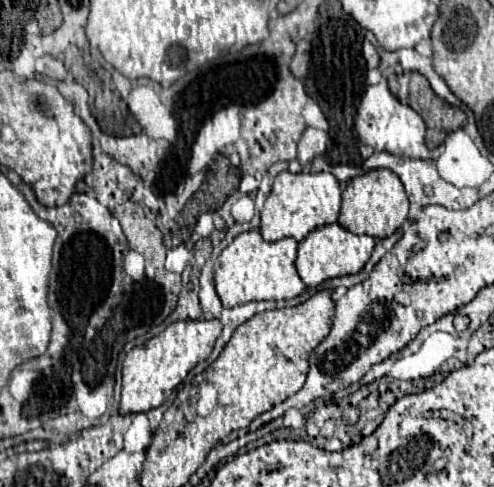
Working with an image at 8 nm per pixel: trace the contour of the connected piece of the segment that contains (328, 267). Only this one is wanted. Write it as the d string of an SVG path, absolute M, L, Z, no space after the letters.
M337 223L325 225L321 229L315 229L313 233L309 233L309 237L305 237L305 241L299 243L297 261L295 261L297 273L307 287L319 287L321 283L325 283L327 279L333 279L333 277L355 275L369 261L373 247L375 247L375 239L369 235L361 235L361 237L353 235L347 229L339 227Z

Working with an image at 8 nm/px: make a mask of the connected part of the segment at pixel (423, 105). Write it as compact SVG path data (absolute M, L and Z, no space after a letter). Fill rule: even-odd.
M413 73L409 85L409 105L417 109L426 123L426 145L434 149L444 142L446 136L467 123L465 113L458 107L451 106L445 100L439 99L431 85L423 75Z

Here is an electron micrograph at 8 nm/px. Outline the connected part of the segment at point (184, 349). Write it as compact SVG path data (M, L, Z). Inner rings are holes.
M177 321L157 337L149 339L145 345L133 347L123 361L123 391L119 413L147 413L161 407L165 399L169 399L169 395L175 391L175 387L187 377L187 373L211 355L219 335L219 321Z

